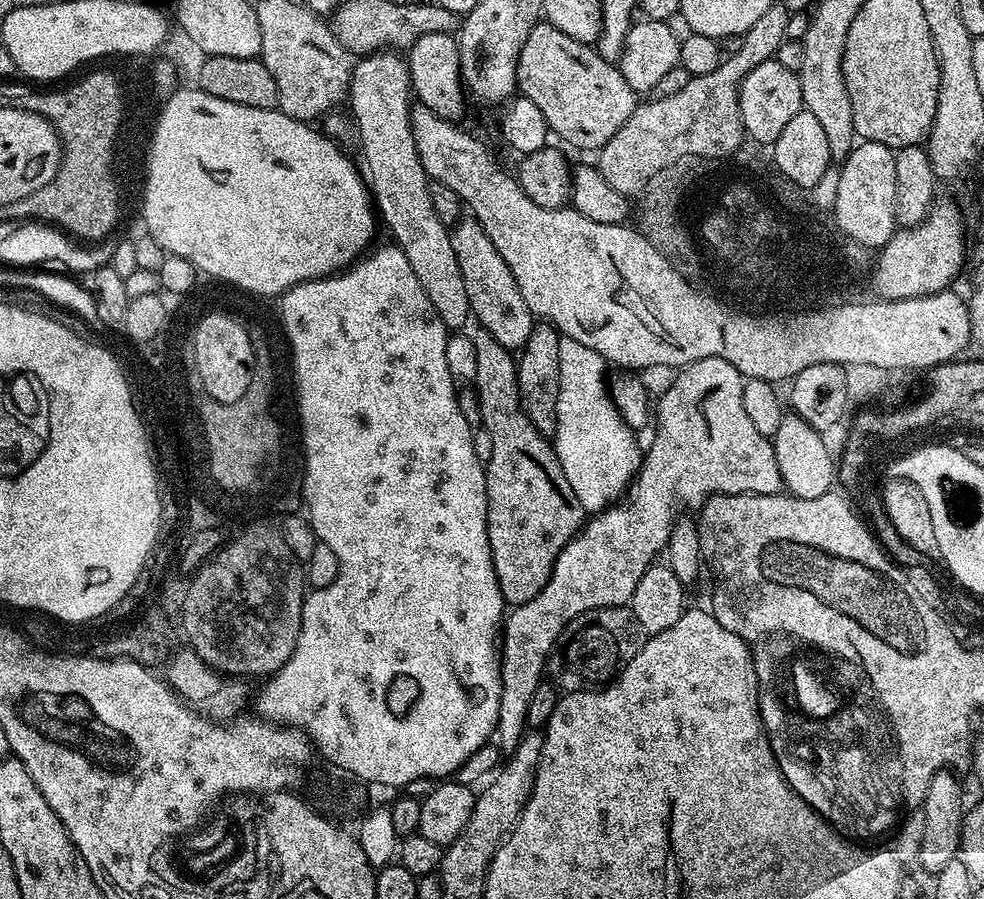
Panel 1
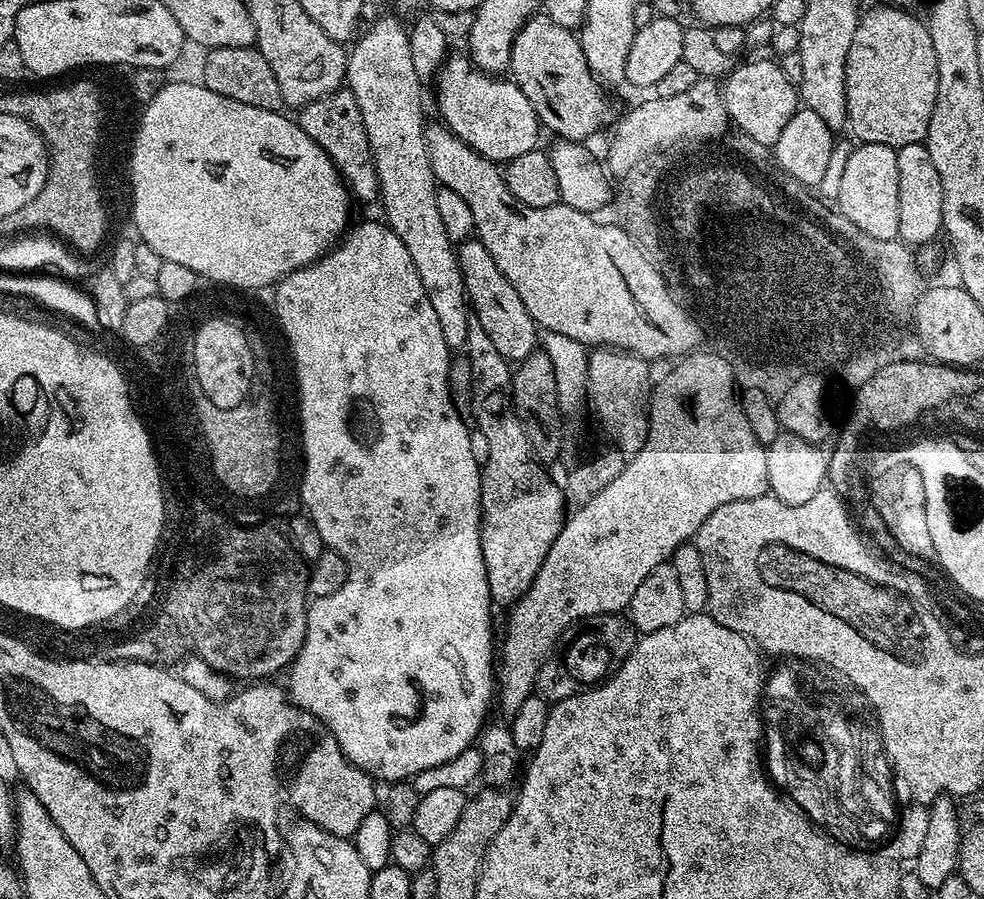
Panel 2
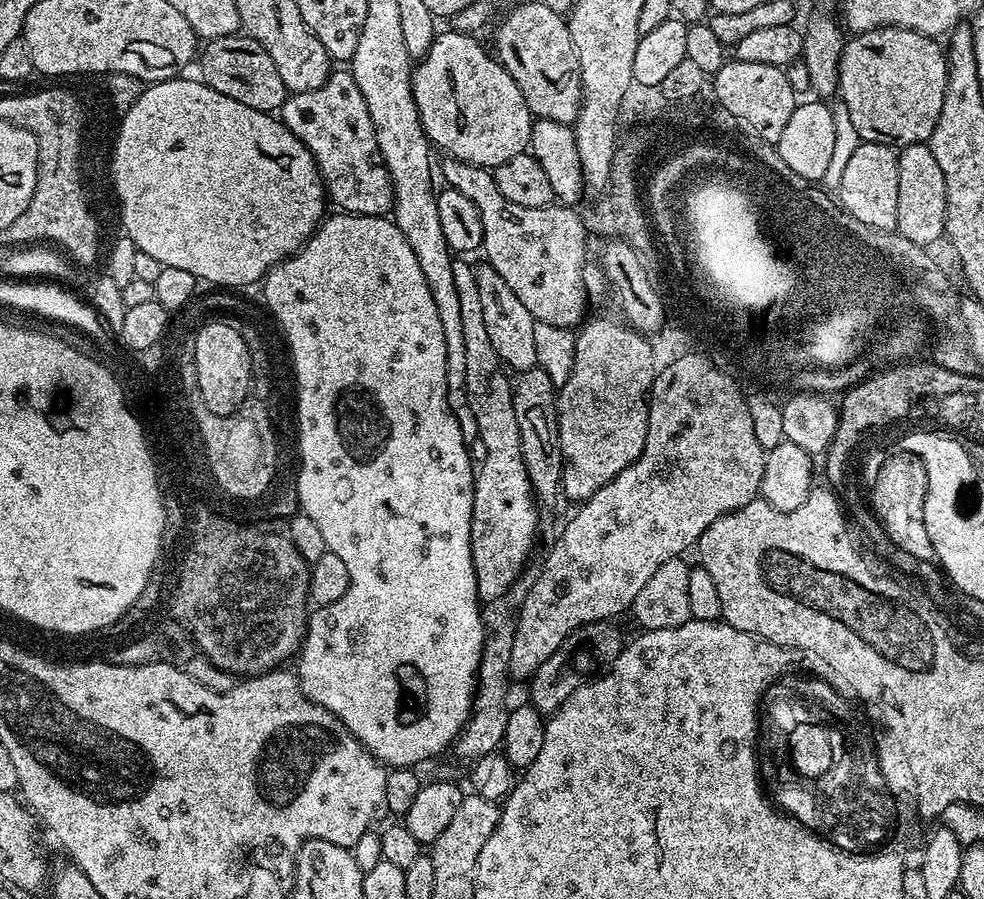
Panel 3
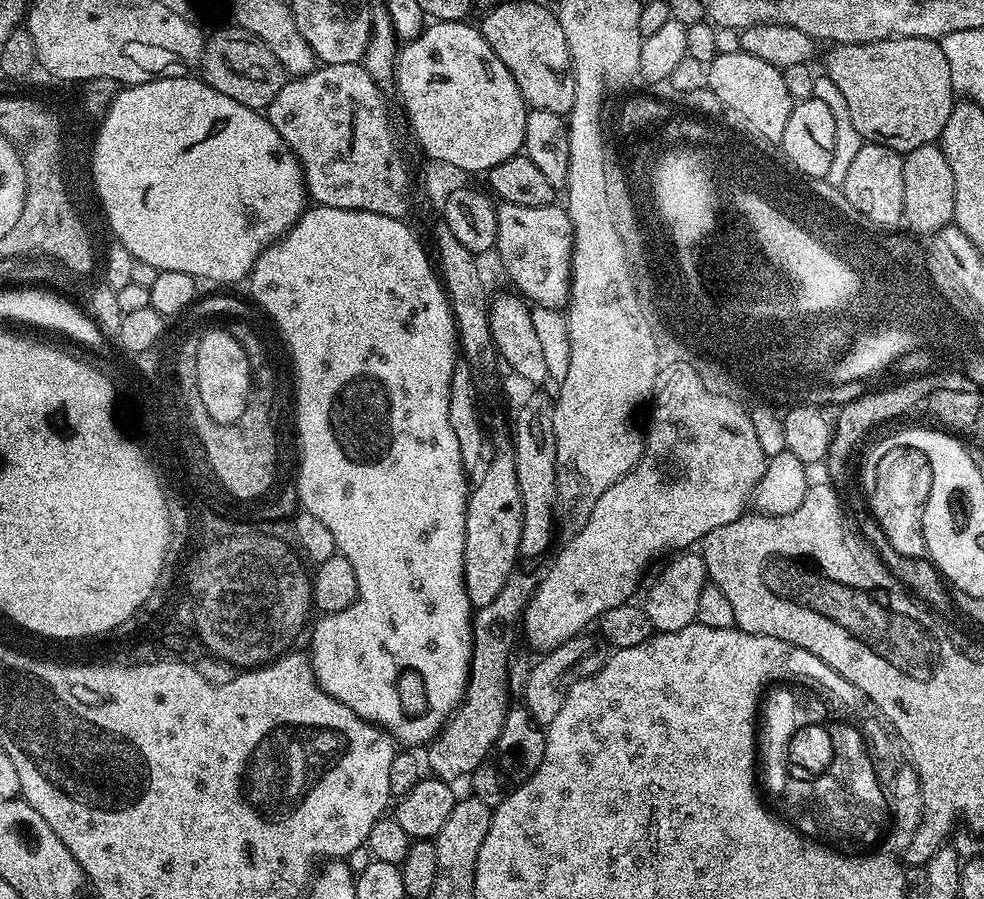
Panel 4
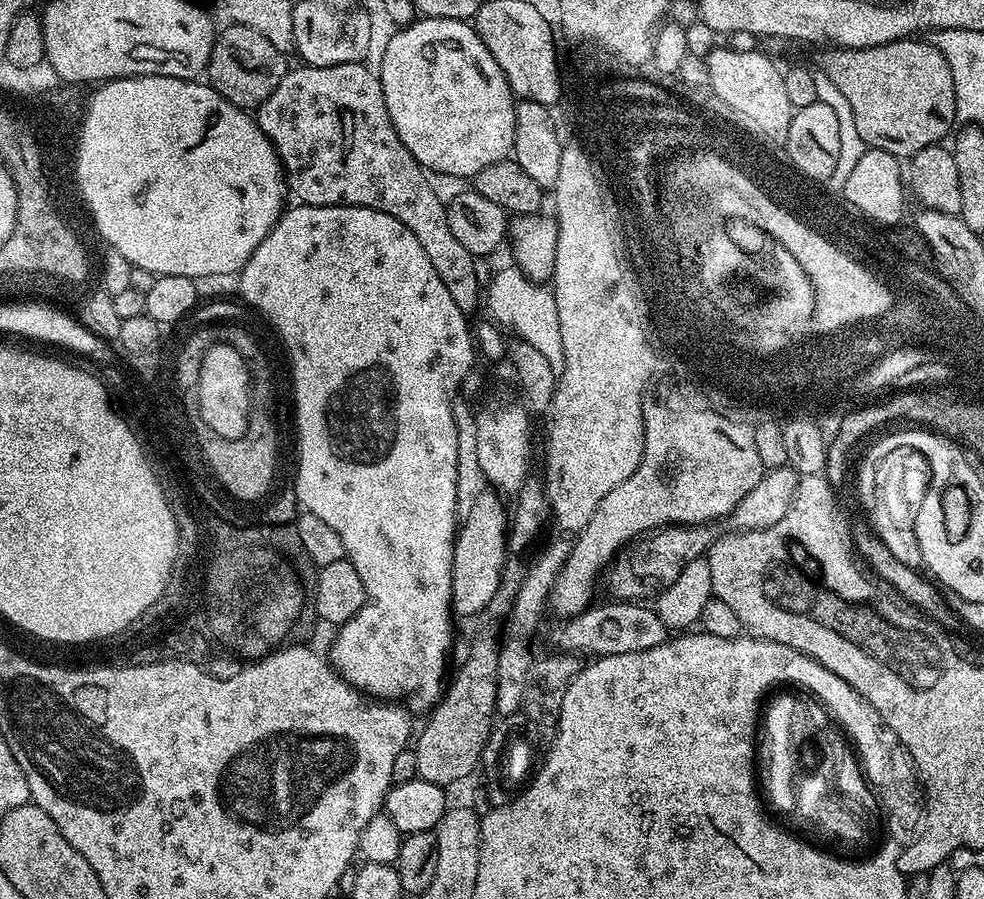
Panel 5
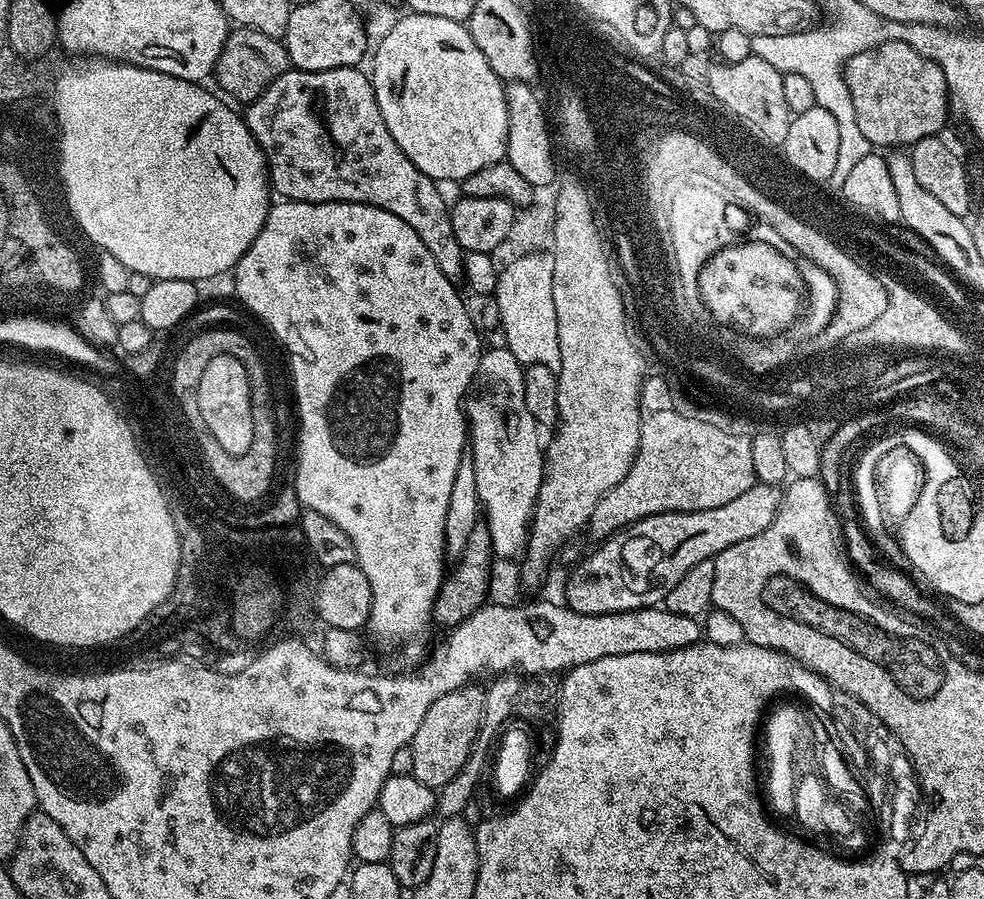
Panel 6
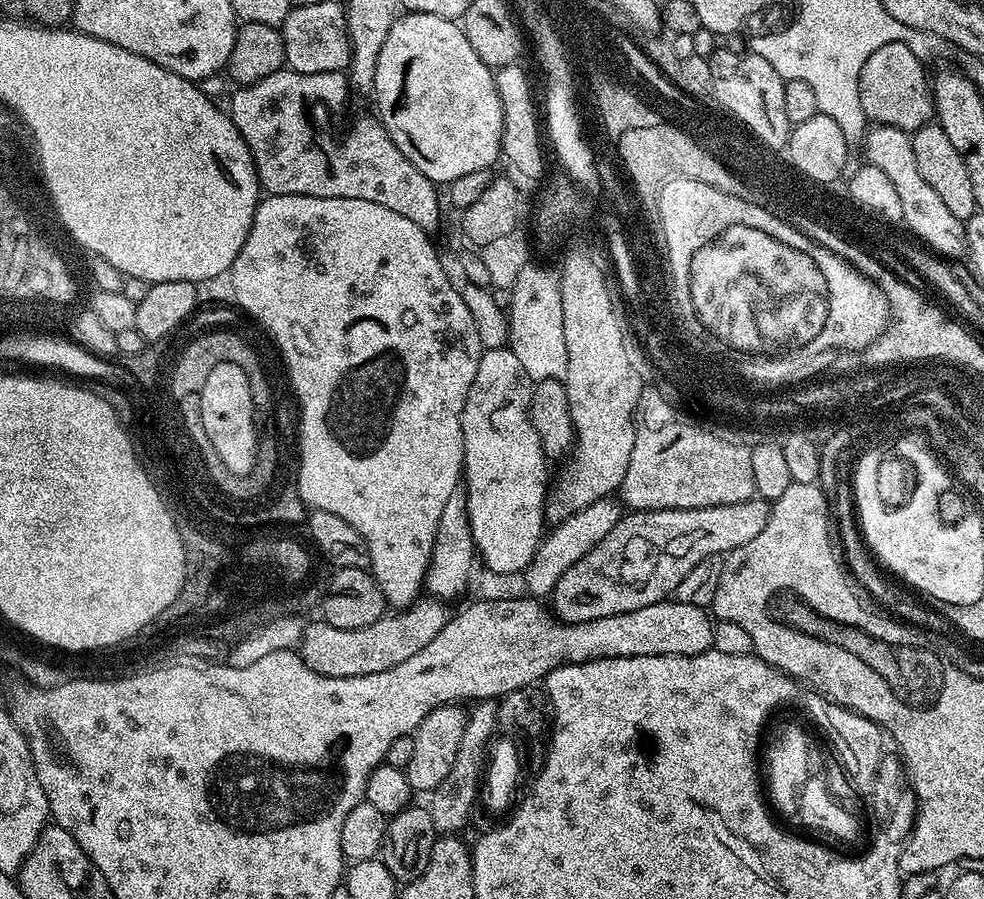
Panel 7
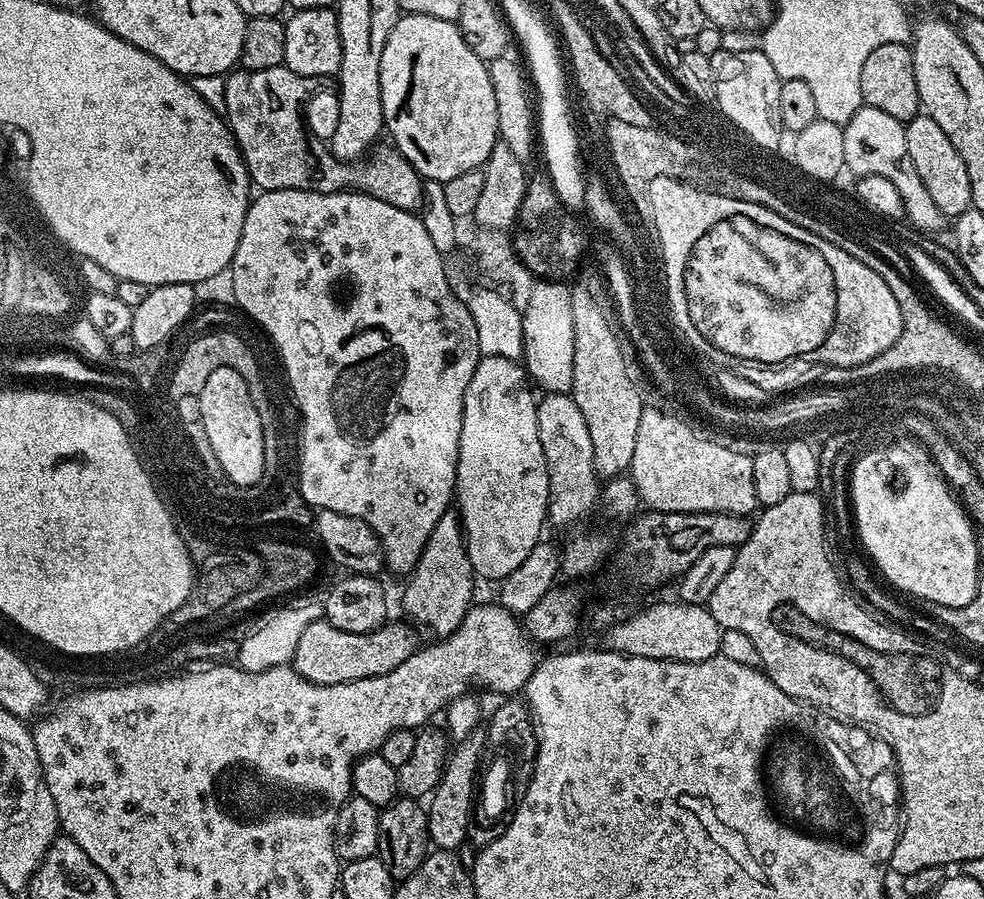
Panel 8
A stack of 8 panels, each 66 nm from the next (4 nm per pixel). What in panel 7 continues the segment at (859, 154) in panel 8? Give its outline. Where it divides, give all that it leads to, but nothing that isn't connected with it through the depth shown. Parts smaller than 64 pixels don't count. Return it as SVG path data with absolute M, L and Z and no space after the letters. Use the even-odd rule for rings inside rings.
M872 126L865 131L862 141L864 147L863 159L869 164L878 166L890 178L898 198L902 202L903 227L907 229L921 245L927 246L936 256L949 258L963 257L966 253L966 230L964 221L954 218L938 193L922 179L922 173L918 171L918 165L914 158L914 146L909 133L894 126Z

